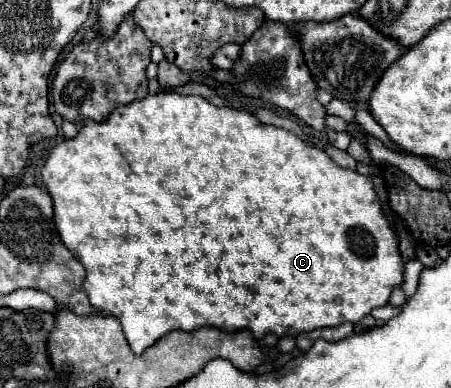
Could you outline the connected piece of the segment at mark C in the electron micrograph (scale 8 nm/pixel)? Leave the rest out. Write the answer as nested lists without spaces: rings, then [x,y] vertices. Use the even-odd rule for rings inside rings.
[[[155,93],[155,95],[147,95],[145,99],[139,99],[139,101],[133,101],[129,105],[121,105],[121,107],[115,107],[113,113],[97,123],[93,119],[85,121],[83,127],[77,131],[77,135],[73,139],[65,139],[61,143],[57,143],[51,151],[49,151],[49,157],[41,169],[41,177],[43,177],[43,185],[47,189],[47,193],[51,195],[53,199],[53,221],[57,225],[57,233],[63,241],[63,245],[81,261],[81,265],[85,267],[87,275],[85,275],[85,281],[83,281],[83,289],[91,301],[93,307],[97,307],[99,311],[105,311],[113,317],[117,317],[123,325],[123,333],[129,341],[129,347],[133,349],[133,353],[141,355],[147,347],[151,347],[157,339],[161,339],[163,335],[167,335],[169,331],[173,329],[183,329],[183,331],[193,331],[193,329],[199,329],[199,327],[219,327],[223,331],[241,331],[241,329],[249,329],[253,333],[255,339],[261,339],[265,333],[275,333],[275,335],[297,335],[299,331],[313,331],[313,329],[319,329],[319,327],[335,327],[335,325],[341,325],[345,321],[351,321],[351,323],[357,323],[361,321],[363,317],[367,317],[371,313],[371,309],[375,307],[381,307],[387,303],[389,295],[391,295],[391,289],[395,285],[401,285],[403,281],[403,257],[397,249],[397,241],[395,241],[395,233],[389,225],[389,221],[385,219],[383,211],[381,211],[381,203],[379,203],[379,197],[373,189],[373,183],[369,177],[365,175],[359,175],[357,171],[351,171],[351,169],[343,169],[339,167],[337,163],[333,163],[325,151],[317,149],[317,147],[311,147],[311,145],[305,145],[297,135],[293,135],[291,131],[287,129],[281,129],[281,127],[275,127],[275,125],[263,125],[255,115],[247,113],[247,111],[239,111],[239,109],[231,109],[231,107],[217,107],[213,103],[209,103],[207,99],[199,97],[199,95],[179,95],[179,93]]]

